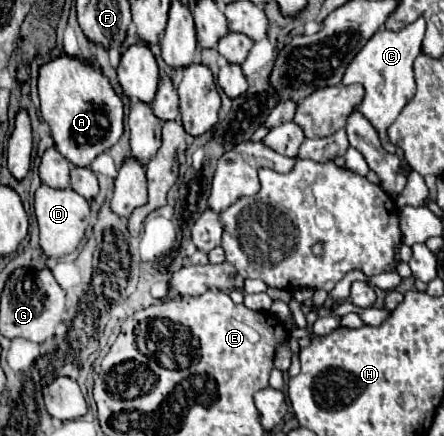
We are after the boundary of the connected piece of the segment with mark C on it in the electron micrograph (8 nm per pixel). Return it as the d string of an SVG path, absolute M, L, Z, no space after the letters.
M422 16L398 32L380 28L366 42L366 46L354 56L354 60L348 64L346 74L342 78L342 84L362 84L366 88L366 96L358 106L358 112L366 116L366 120L376 128L382 148L386 148L386 151L391 154L396 152L396 146L390 144L388 140L388 128L416 92L412 64L422 50L424 32L426 32L426 20Z

